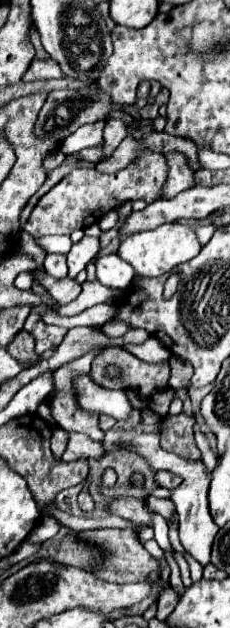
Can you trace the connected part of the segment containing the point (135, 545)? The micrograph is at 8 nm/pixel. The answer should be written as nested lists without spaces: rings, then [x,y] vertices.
[[[93,529],[93,531],[79,533],[79,537],[91,541],[91,543],[97,543],[99,547],[103,547],[107,551],[107,561],[103,565],[99,565],[99,569],[95,571],[105,581],[137,583],[137,581],[145,581],[151,571],[157,571],[157,573],[161,571],[161,563],[153,555],[149,555],[149,551],[143,547],[139,535],[133,529]]]

